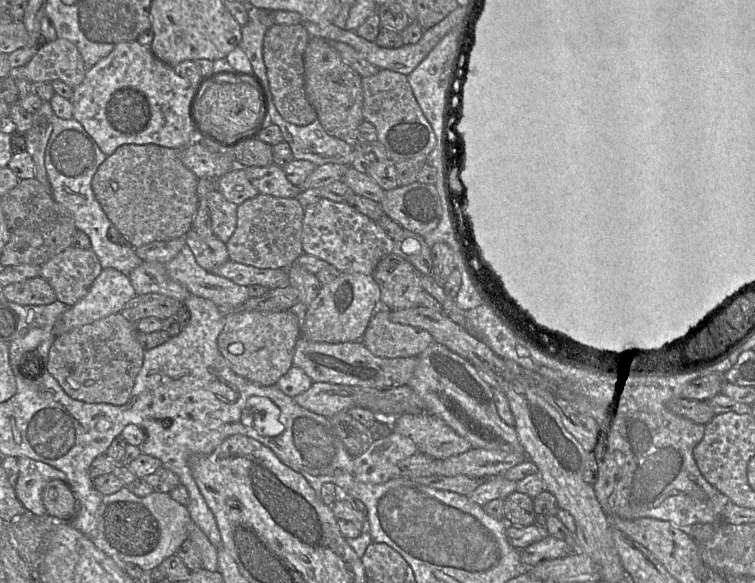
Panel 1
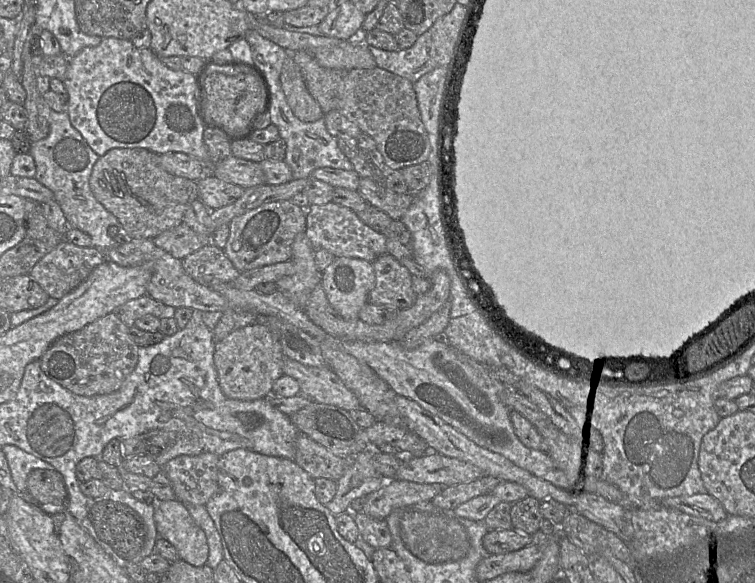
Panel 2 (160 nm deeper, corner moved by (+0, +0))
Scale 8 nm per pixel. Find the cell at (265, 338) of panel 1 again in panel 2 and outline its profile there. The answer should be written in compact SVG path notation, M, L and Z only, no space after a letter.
M253 323L235 330L216 342L214 348L219 386L230 399L252 401L271 395L274 382L284 374L283 361L284 353L278 337L265 323Z

